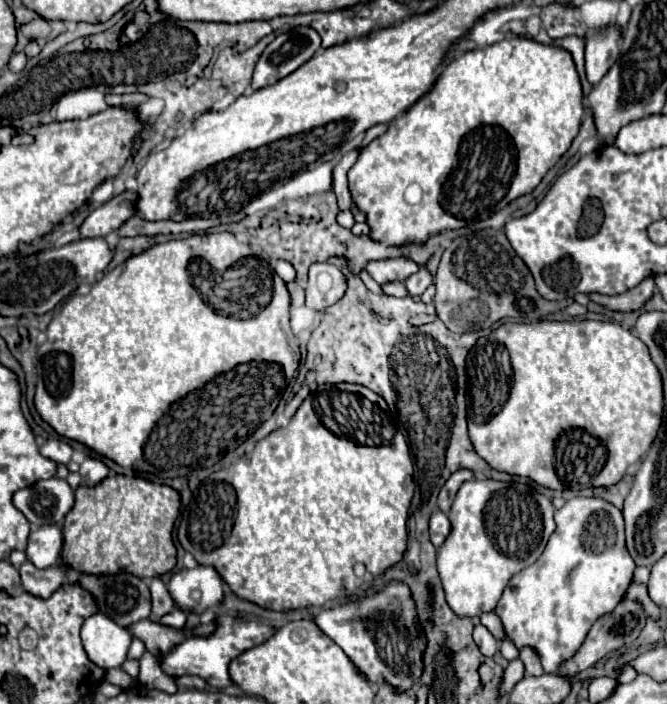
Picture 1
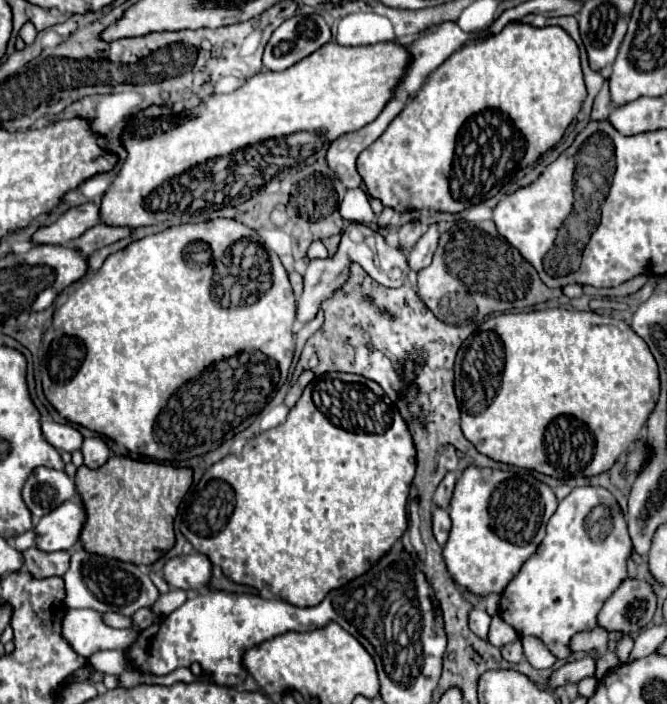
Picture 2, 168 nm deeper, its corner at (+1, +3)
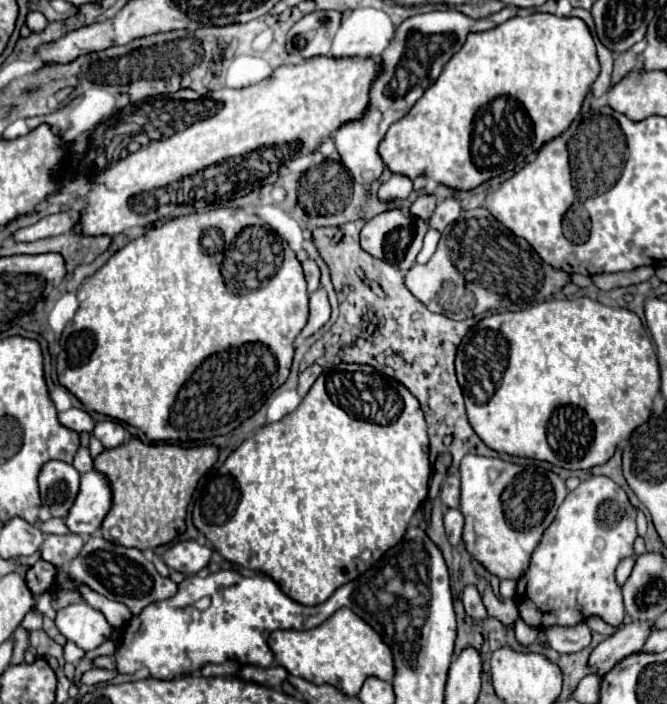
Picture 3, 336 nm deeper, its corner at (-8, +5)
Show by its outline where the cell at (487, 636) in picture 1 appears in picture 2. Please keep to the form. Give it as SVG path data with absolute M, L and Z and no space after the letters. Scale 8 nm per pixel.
M472 609L470 611L470 629L480 639L488 641L488 629L490 629L490 617L484 609Z

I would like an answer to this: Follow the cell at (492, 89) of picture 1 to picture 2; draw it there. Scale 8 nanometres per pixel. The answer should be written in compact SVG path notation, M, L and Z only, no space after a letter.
M508 23L498 35L492 35L484 43L468 43L462 49L458 49L456 53L452 53L448 57L448 61L444 61L444 65L440 65L432 73L432 77L424 83L424 89L420 89L420 93L410 103L406 103L402 113L388 125L388 129L368 149L364 149L358 155L356 167L358 167L358 173L364 181L364 185L366 185L368 195L374 199L380 199L384 207L390 207L396 213L422 211L422 209L440 211L440 213L462 213L464 209L484 201L484 199L492 199L512 179L514 173L536 163L546 151L550 151L562 139L564 131L578 115L584 99L586 99L586 87L584 87L584 79L582 79L582 69L580 69L580 53L578 53L578 45L574 43L574 39L560 27L540 27L538 29L532 25Z

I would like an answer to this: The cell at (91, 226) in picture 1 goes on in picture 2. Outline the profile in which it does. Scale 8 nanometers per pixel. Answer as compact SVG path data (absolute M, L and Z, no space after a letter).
M84 203L66 211L56 223L42 227L34 233L34 243L50 245L70 245L80 233L88 231L92 225L100 223L100 207L96 203Z

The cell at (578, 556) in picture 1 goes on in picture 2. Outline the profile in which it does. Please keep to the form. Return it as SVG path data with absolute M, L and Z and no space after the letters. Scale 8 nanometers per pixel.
M576 487L566 499L558 503L556 513L548 521L546 537L538 545L538 551L522 565L518 575L504 589L500 599L500 615L508 625L518 631L520 637L538 637L552 651L554 657L568 659L572 655L570 639L576 633L596 627L596 615L602 609L604 601L628 577L626 563L630 555L632 543L628 537L624 513L616 503L614 495L602 487Z

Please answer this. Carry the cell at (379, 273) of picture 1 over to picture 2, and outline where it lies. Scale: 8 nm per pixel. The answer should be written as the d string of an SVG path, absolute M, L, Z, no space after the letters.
M420 221L402 225L398 229L398 239L400 239L400 249L404 249L406 253L412 251L412 245L416 245L416 241L424 235L424 227L420 225Z

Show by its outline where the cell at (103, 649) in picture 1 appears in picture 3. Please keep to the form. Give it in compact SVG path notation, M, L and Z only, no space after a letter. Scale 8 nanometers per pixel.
M71 603L59 609L55 615L55 627L67 641L73 641L83 651L91 651L107 639L119 641L119 631L113 633L103 613L87 603Z

